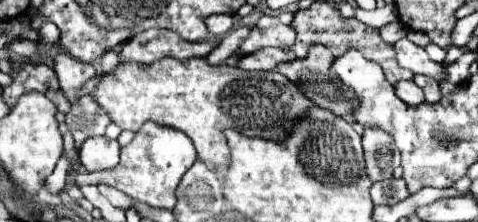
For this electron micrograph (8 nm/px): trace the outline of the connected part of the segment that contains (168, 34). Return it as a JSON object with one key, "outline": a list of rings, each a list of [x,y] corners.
{"outline":[[[145,30],[135,34],[127,44],[123,44],[119,52],[121,62],[137,62],[141,66],[149,66],[163,58],[175,58],[179,62],[187,62],[193,56],[207,56],[219,42],[187,42],[173,30]]]}

